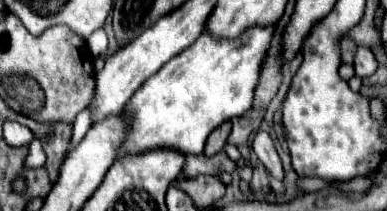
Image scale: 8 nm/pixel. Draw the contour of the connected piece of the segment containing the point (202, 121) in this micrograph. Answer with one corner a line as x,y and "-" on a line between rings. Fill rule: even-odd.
275,24
269,26
251,26
237,38
215,38
209,32
203,32
193,46
177,54
167,62
153,78
149,78
125,104
125,112
131,118
131,134
121,146
119,154
141,154
151,148
177,148
183,154
201,154
207,136
223,122
245,114
253,104
253,92
259,84
261,66
265,54
271,46
275,34

